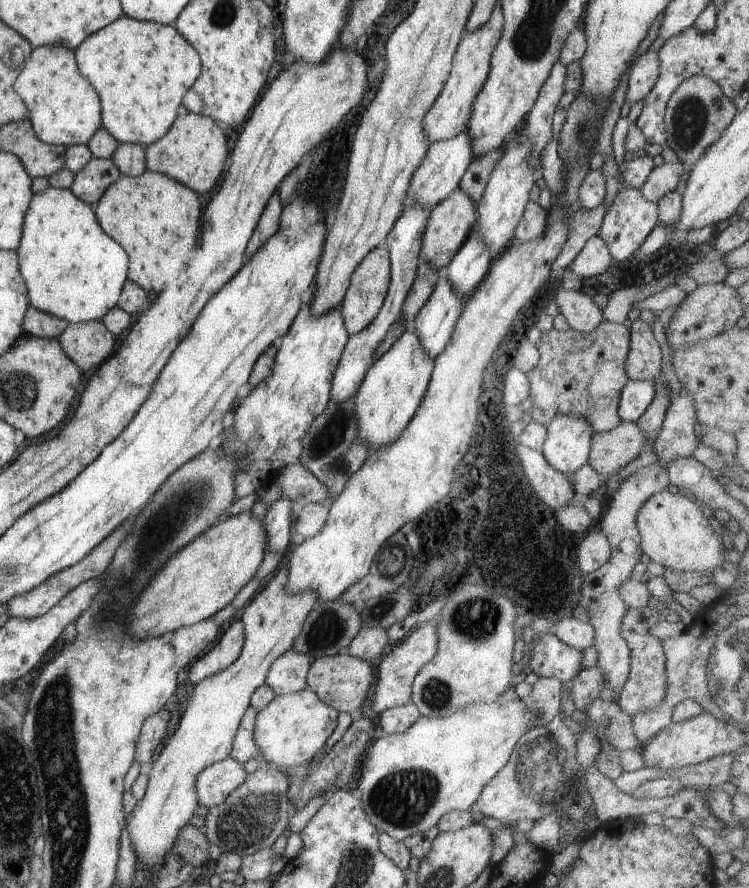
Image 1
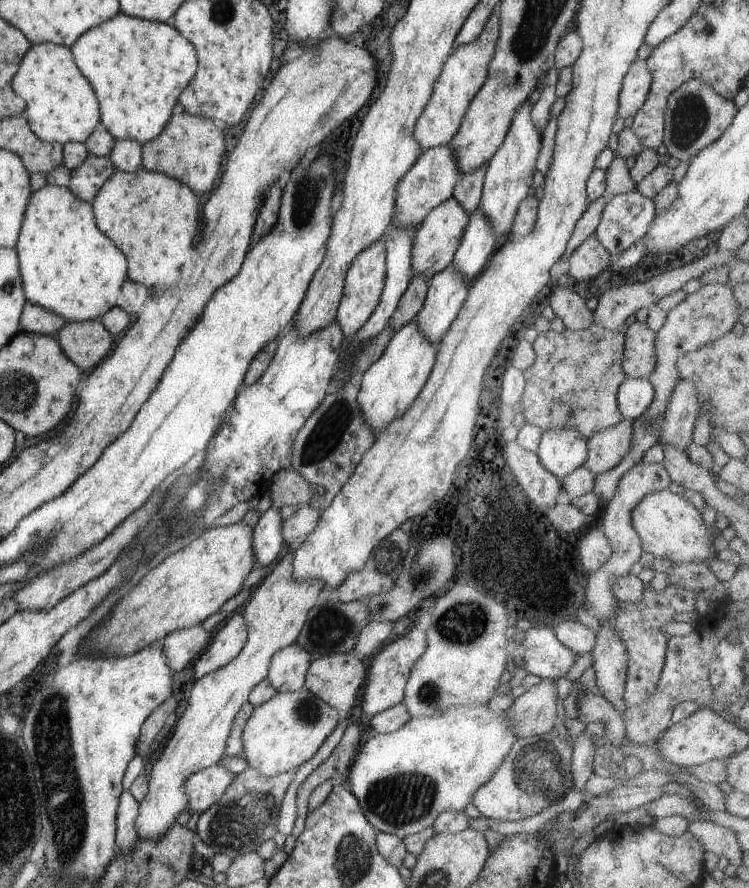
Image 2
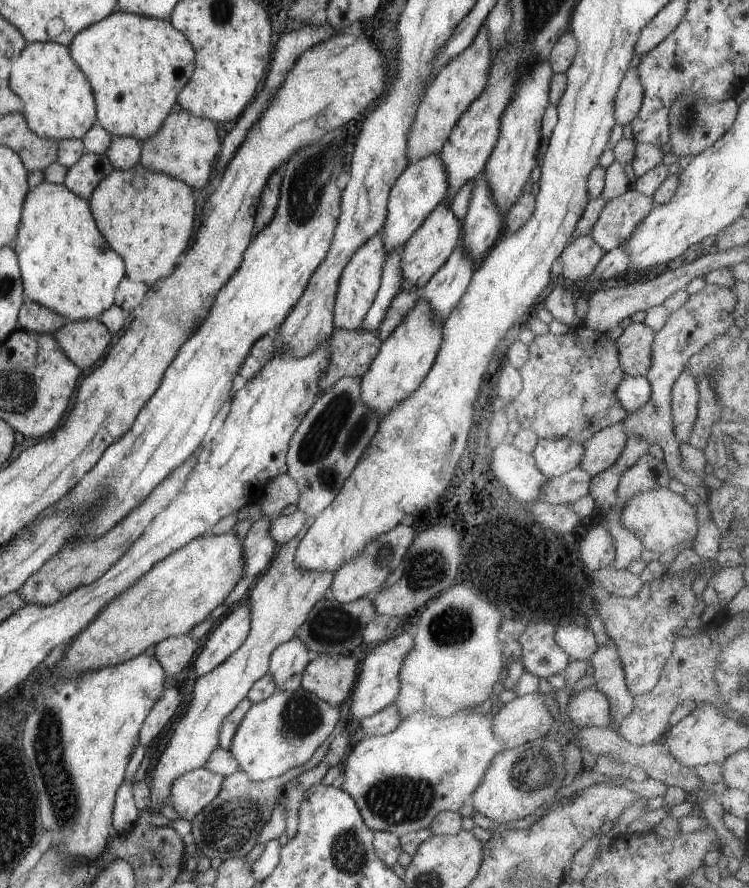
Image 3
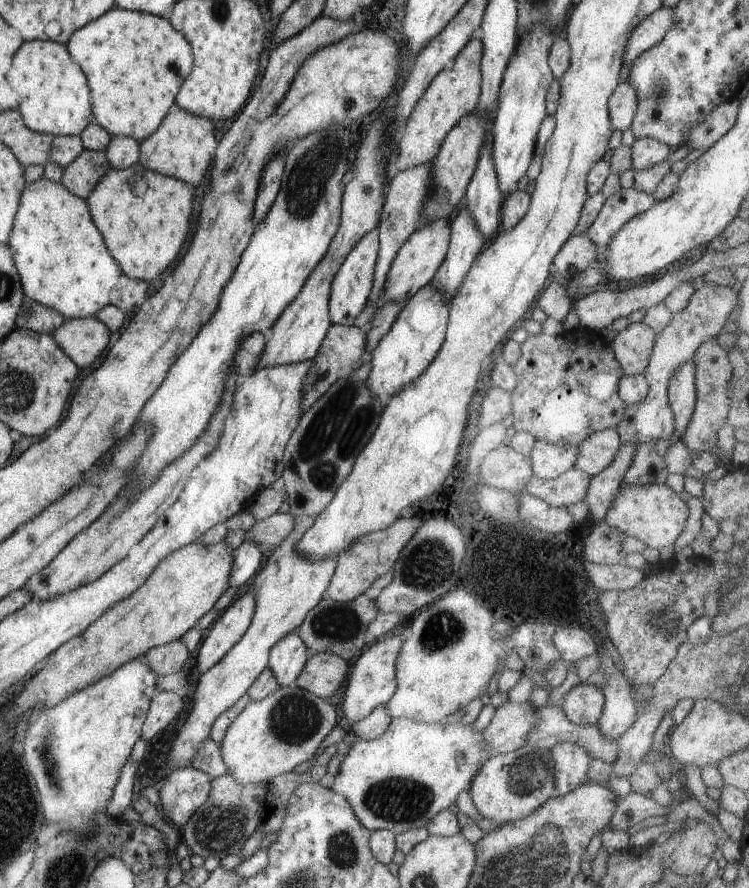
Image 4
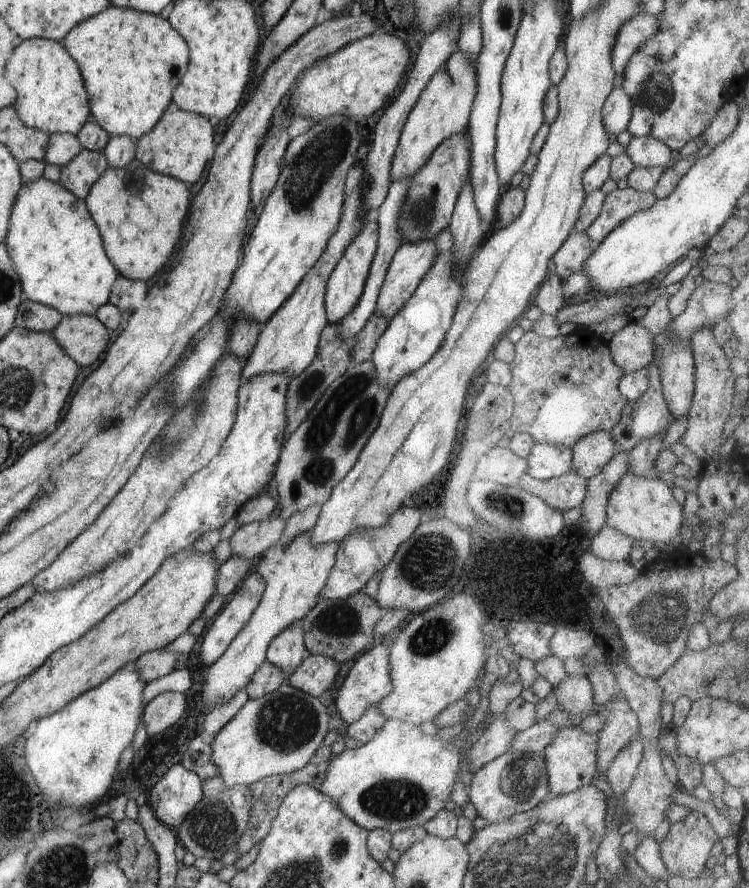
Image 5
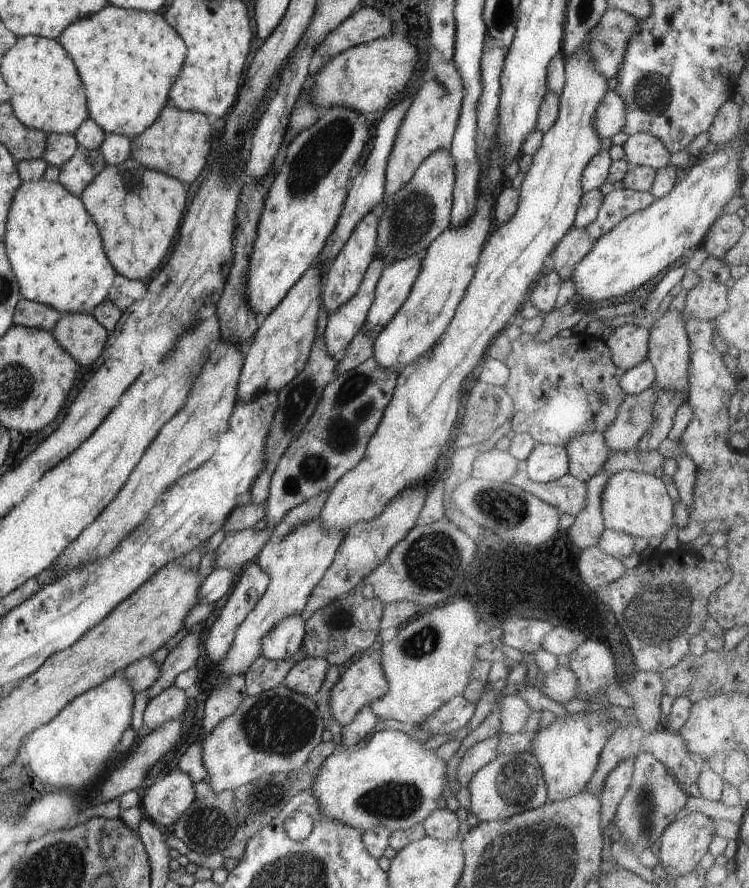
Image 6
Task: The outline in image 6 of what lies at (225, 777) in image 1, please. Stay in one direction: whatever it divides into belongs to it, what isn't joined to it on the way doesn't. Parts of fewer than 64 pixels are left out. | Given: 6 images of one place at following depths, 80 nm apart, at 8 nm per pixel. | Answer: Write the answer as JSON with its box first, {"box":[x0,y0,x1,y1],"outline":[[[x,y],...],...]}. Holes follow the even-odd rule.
{"box":[139,769,194,830],"outline":[[[179,769],[172,770],[162,780],[141,791],[139,809],[161,828],[171,830],[178,817],[194,802],[194,785],[188,774]]]}

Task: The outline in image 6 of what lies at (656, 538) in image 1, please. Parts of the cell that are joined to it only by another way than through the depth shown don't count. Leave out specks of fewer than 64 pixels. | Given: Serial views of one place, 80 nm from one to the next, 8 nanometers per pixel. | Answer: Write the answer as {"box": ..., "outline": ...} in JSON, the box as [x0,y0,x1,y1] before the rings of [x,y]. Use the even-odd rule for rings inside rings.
{"box":[601,470,675,538],"outline":[[[622,470],[609,476],[601,495],[601,510],[605,529],[624,532],[634,538],[664,537],[673,527],[675,502],[668,495],[658,474]]]}

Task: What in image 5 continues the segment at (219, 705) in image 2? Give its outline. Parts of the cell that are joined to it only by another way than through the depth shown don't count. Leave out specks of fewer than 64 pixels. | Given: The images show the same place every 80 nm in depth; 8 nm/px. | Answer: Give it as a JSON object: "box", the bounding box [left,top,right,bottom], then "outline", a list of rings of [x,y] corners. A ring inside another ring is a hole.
{"box":[199,531,339,724],"outline":[[[305,531],[298,534],[297,537],[284,548],[284,552],[274,552],[272,548],[269,548],[261,554],[262,558],[260,558],[256,570],[265,582],[265,591],[263,592],[256,610],[247,620],[247,623],[237,632],[237,635],[232,639],[226,652],[208,668],[206,684],[202,685],[202,696],[206,707],[200,714],[199,724],[201,723],[201,718],[204,717],[212,707],[217,707],[222,703],[228,702],[240,689],[245,688],[250,682],[252,675],[259,669],[259,666],[267,660],[266,651],[270,641],[290,625],[300,623],[304,616],[314,608],[314,605],[318,602],[320,591],[326,584],[330,571],[334,566],[338,545],[339,544],[334,541],[326,543],[325,545],[313,545],[311,543],[311,532]]]}

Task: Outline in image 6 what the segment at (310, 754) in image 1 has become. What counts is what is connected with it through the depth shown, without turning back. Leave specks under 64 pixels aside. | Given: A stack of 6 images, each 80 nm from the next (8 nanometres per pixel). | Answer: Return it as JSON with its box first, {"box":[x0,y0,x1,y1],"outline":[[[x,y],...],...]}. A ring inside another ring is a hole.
{"box":[201,684,326,793],"outline":[[[284,684],[256,696],[246,695],[240,706],[231,715],[224,717],[201,742],[202,764],[208,772],[206,782],[210,783],[215,793],[234,791],[263,774],[287,773],[303,767],[312,749],[321,741],[326,726],[326,718],[320,714],[314,698],[296,693]]]}

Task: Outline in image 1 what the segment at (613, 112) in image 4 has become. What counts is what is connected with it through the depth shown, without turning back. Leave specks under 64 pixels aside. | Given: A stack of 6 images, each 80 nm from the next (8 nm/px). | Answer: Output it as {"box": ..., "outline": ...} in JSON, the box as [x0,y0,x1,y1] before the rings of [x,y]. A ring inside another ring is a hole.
{"box":[626,52,660,104],"outline":[[[646,52],[638,60],[634,60],[628,72],[628,94],[626,104],[636,104],[644,99],[658,80],[660,62],[658,52]]]}

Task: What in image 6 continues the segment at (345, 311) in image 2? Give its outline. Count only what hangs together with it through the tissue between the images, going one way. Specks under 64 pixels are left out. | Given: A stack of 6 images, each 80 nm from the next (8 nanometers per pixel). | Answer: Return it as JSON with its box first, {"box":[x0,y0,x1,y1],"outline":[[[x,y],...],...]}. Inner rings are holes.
{"box":[322,212,378,314],"outline":[[[368,212],[352,230],[352,234],[342,250],[339,251],[338,256],[328,266],[325,272],[325,280],[322,289],[322,304],[326,308],[327,314],[336,312],[342,304],[346,304],[360,288],[362,280],[370,267],[370,262],[376,254],[376,246],[378,246],[378,212]]]}

